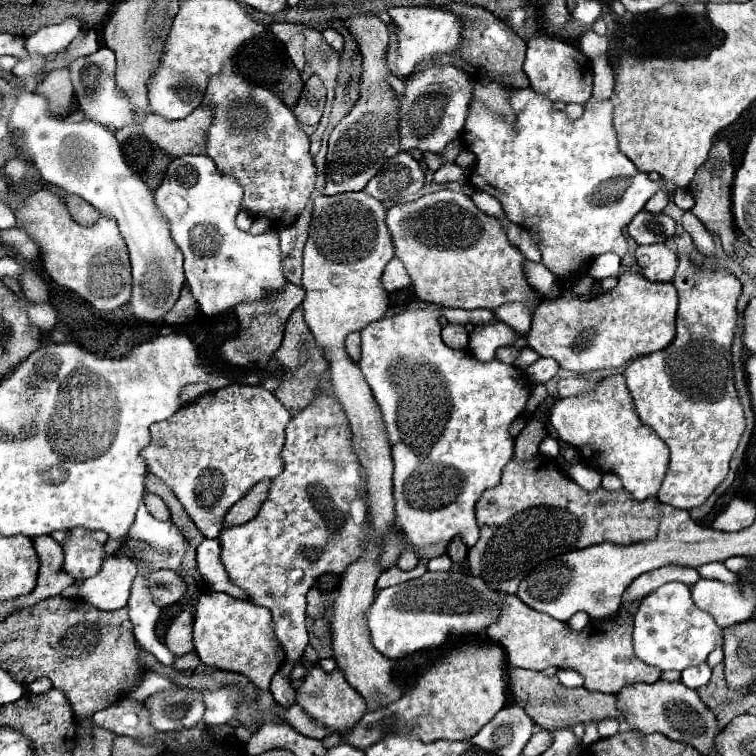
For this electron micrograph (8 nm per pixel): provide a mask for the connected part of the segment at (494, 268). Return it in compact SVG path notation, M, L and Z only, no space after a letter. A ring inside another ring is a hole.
M439 190L417 202L389 208L385 222L395 256L405 264L419 300L463 310L495 310L505 302L533 298L533 288L523 274L525 258L509 244L501 220L481 212L469 196Z

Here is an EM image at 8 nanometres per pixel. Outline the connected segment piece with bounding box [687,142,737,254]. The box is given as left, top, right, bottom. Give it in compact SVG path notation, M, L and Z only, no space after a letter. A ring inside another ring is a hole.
M717 142L709 152L707 162L695 172L695 178L687 186L687 190L695 198L695 206L691 208L691 212L703 222L703 226L709 232L719 236L725 254L733 254L735 252L735 242L737 242L735 228L733 228L733 214L731 214L733 174L735 174L735 168L733 168L733 160L731 160L731 148L729 148L727 142Z

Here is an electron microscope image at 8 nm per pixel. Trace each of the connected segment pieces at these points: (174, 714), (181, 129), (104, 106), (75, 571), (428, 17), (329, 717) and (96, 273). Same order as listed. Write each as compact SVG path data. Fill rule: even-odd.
M185 688L157 692L145 700L145 708L151 712L151 724L161 732L193 728L201 722L205 712L201 692L187 692Z
M197 106L183 120L165 120L159 114L147 114L143 132L147 140L165 150L171 158L183 154L207 154L207 130L213 124L213 108Z
M99 48L95 54L77 58L69 64L73 88L75 88L75 100L77 100L77 110L85 114L85 120L93 120L111 132L119 132L131 124L137 122L137 116L133 112L133 104L129 96L123 94L121 88L117 88L115 82L115 54L109 48Z
M87 528L69 530L65 542L61 544L65 552L65 570L77 580L87 580L95 576L105 560L105 550Z
M391 8L389 14L399 26L399 42L397 42L397 70L403 76L409 76L415 64L423 58L435 58L437 54L450 54L459 46L461 36L461 20L453 12L435 10L435 8Z
M319 664L309 668L301 684L295 688L295 704L301 706L305 714L309 714L317 724L323 724L339 732L343 732L345 728L353 728L367 712L365 698L345 680L343 672L339 668L335 668L333 672L325 672L323 668L319 668Z
M39 190L15 210L17 222L37 242L45 272L63 288L79 294L97 310L115 310L131 298L131 266L125 242L113 220L99 218L95 226L79 226L65 206L55 206L55 194Z

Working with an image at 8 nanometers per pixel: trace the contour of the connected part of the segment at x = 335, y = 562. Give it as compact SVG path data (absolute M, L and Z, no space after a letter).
M325 392L315 394L313 402L307 408L295 412L287 424L287 438L281 452L285 468L277 478L271 480L269 496L259 514L247 524L225 528L219 536L223 548L221 562L229 578L249 594L253 604L271 610L275 634L287 652L287 660L293 664L301 662L303 650L309 642L309 634L305 628L307 590L317 582L321 574L341 574L349 564L357 562L367 550L365 541L369 540L373 532L369 520L367 484L363 478L363 468L351 444L353 434L341 404Z

